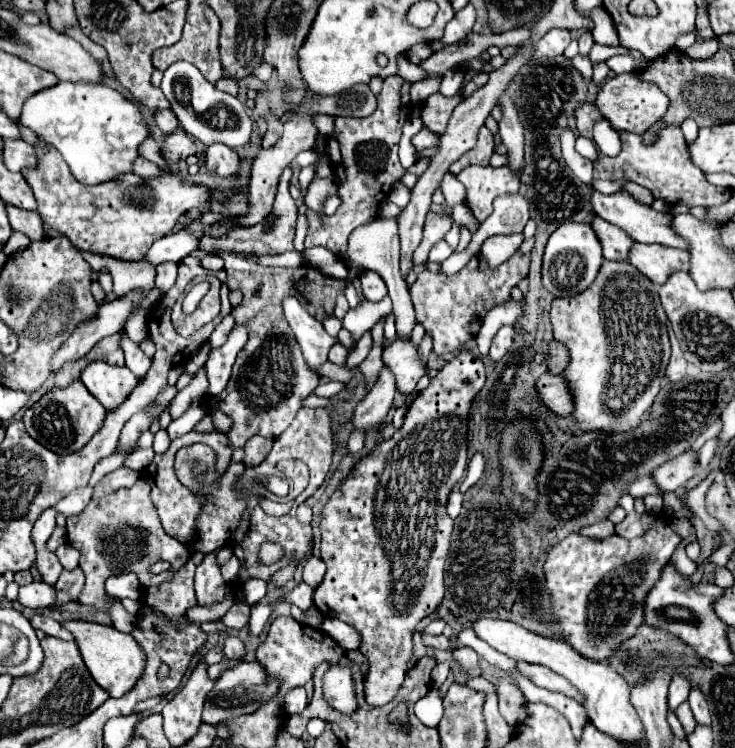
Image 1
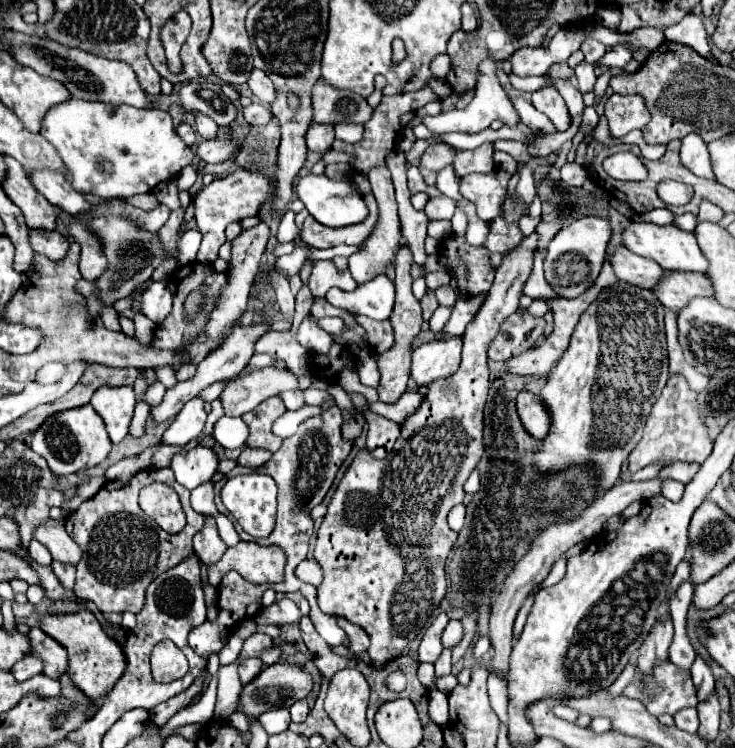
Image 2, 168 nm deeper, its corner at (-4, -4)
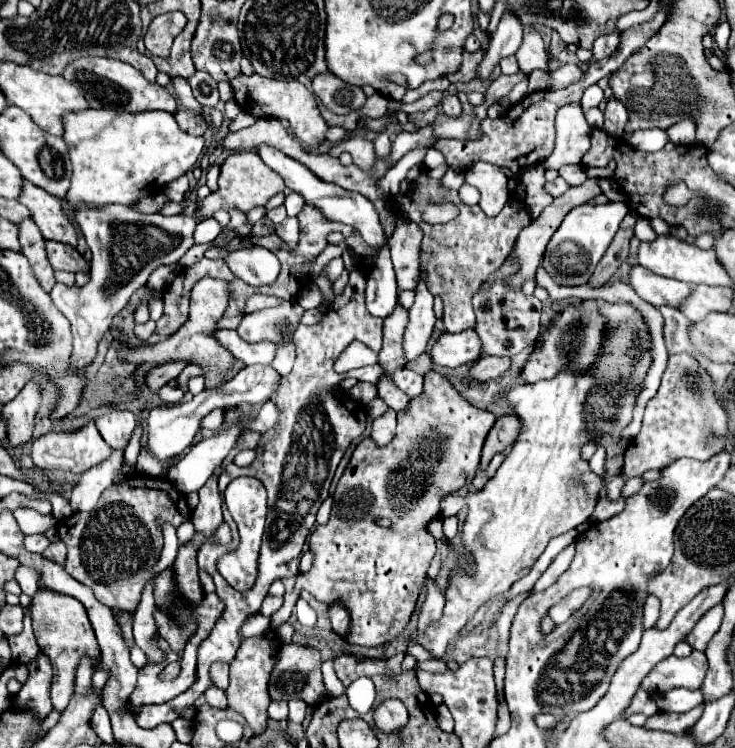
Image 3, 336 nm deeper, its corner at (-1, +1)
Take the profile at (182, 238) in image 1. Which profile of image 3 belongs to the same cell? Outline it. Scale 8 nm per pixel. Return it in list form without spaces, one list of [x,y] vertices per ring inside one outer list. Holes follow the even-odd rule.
[[[211,217],[211,219],[205,219],[205,221],[197,223],[197,229],[195,229],[193,237],[195,237],[195,243],[209,243],[219,233],[221,233],[221,225]]]

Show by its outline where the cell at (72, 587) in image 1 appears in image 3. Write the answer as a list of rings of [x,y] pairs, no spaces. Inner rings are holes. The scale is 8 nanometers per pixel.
[[[57,541],[57,543],[51,543],[51,545],[45,549],[43,555],[45,555],[47,559],[63,565],[63,563],[65,563],[65,557],[67,557],[67,547],[65,547],[61,541]]]

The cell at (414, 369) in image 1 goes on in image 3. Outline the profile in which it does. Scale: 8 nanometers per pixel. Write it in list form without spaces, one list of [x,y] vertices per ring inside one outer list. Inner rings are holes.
[[[473,329],[461,333],[441,333],[435,341],[429,359],[441,367],[459,367],[481,357],[481,343]]]

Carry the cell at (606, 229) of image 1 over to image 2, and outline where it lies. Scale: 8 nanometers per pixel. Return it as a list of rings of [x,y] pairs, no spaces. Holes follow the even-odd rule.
[[[618,248],[610,258],[616,276],[632,286],[654,290],[664,274],[660,264],[648,258],[640,258],[638,254],[632,254],[628,248]]]

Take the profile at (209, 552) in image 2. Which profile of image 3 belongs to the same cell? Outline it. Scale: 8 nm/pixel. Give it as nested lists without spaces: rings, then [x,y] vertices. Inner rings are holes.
[[[209,479],[201,489],[199,489],[199,505],[193,511],[193,525],[195,525],[195,533],[203,533],[205,537],[211,537],[217,527],[223,523],[223,515],[221,515],[221,497],[219,497],[219,489],[217,489],[217,479]]]

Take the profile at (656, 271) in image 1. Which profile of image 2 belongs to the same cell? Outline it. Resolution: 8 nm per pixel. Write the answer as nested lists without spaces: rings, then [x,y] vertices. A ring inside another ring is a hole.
[[[666,274],[660,280],[660,286],[656,286],[656,296],[664,308],[670,310],[682,310],[688,306],[694,298],[712,298],[714,288],[708,276],[704,274]]]

